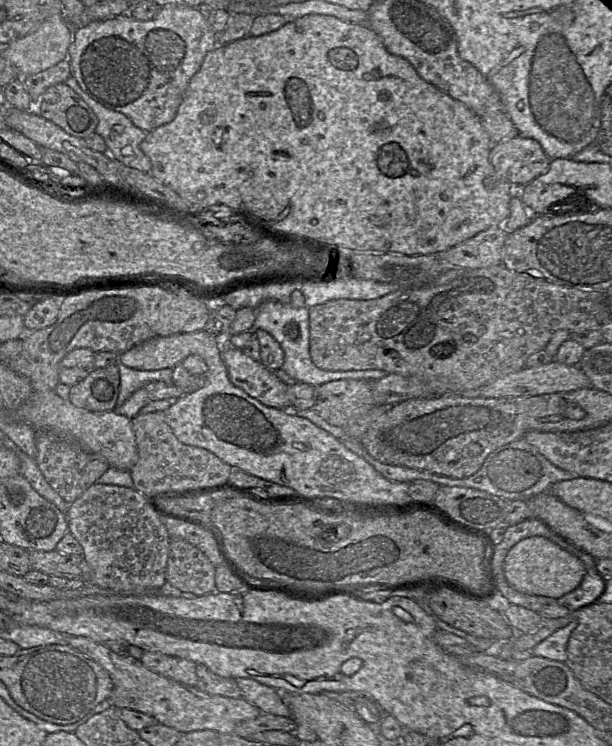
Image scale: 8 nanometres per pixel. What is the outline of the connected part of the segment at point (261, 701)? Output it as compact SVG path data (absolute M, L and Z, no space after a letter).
M235 678L243 698L260 709L262 713L291 717L282 692L250 678Z

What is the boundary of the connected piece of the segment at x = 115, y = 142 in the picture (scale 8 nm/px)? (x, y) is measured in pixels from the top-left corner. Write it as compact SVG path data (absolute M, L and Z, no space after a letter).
M70 76L66 85L73 89L94 111L98 118L95 132L102 136L108 153L124 165L150 173L150 159L141 150L140 144L148 134L137 127L123 113L106 108L84 91L77 80Z

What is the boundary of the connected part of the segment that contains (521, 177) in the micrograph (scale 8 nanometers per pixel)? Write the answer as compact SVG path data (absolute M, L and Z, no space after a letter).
M522 135L495 144L490 152L490 162L497 176L506 179L514 187L523 187L542 175L547 170L550 161L537 140Z

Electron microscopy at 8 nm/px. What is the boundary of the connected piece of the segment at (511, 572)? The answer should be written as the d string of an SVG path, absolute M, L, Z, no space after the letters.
M534 536L515 544L504 561L504 575L515 590L536 596L559 599L574 591L582 582L586 569L581 560L547 538Z

